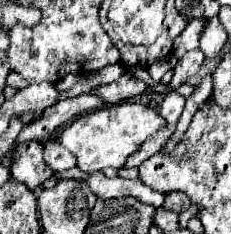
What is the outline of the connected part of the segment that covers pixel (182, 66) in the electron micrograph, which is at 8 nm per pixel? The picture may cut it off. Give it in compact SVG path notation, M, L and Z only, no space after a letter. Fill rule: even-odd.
M195 48L195 50L187 52L187 54L177 62L177 66L175 66L175 76L173 76L173 78L171 78L171 82L167 84L167 86L169 86L169 90L179 88L179 86L181 86L181 84L185 84L191 76L195 76L195 74L197 74L197 70L201 68L203 60L205 60L205 56L203 56L203 52L201 52L199 48Z

